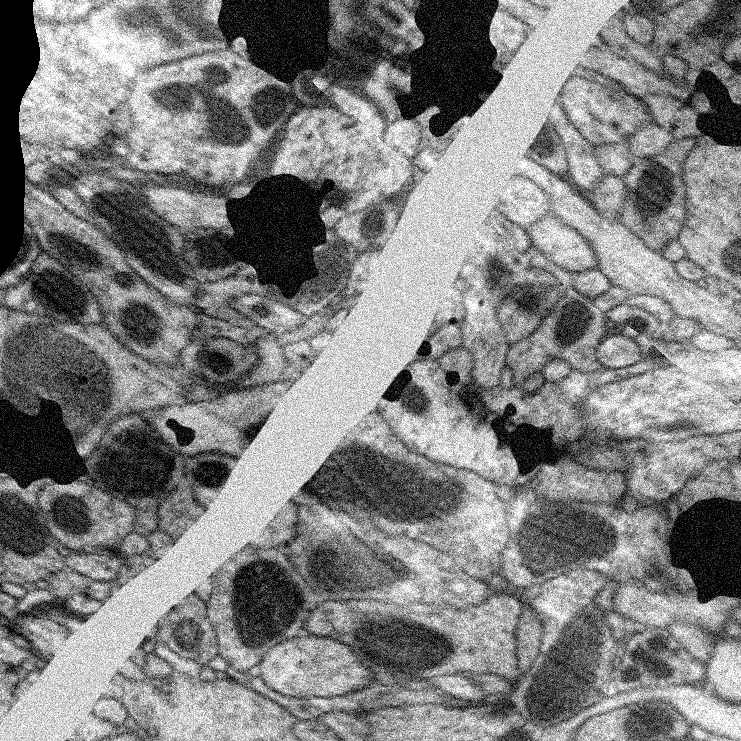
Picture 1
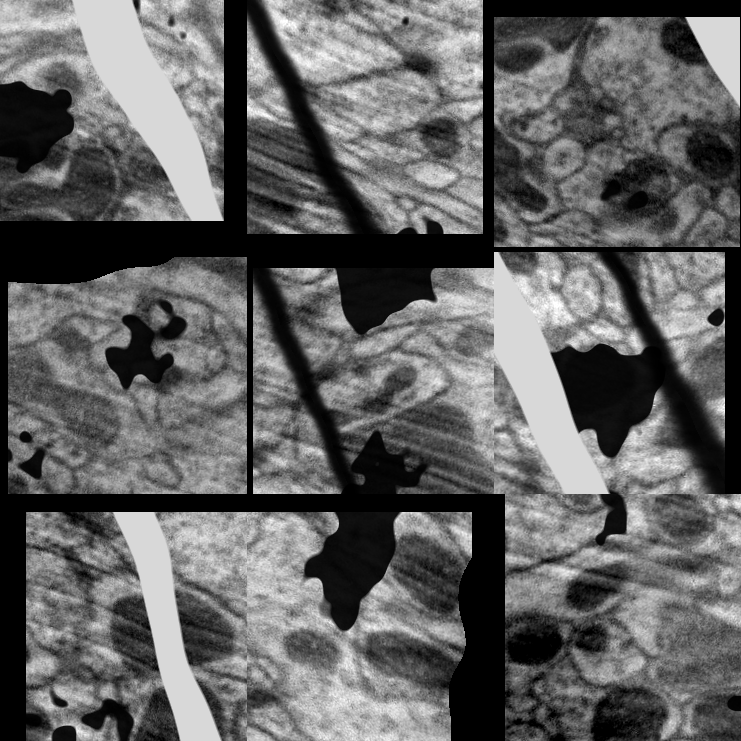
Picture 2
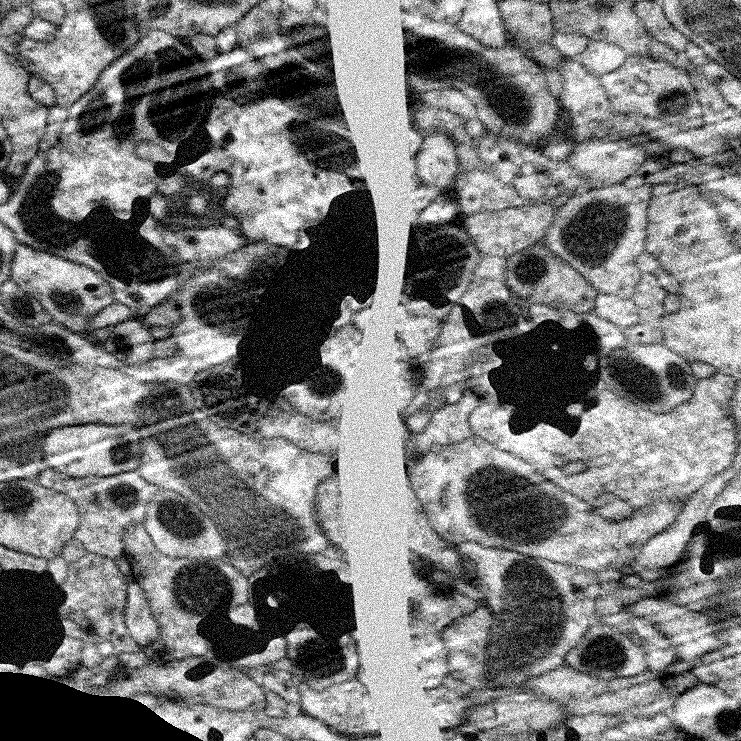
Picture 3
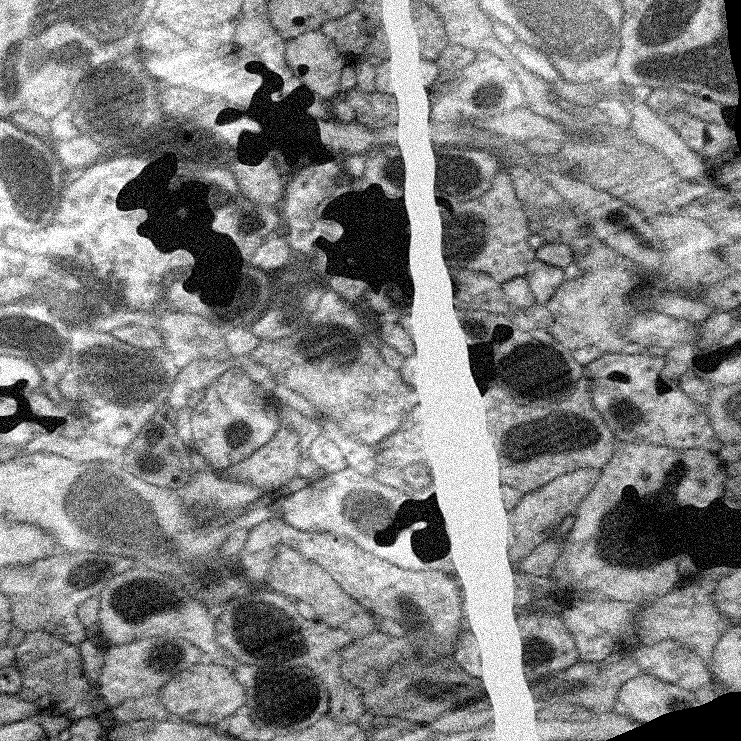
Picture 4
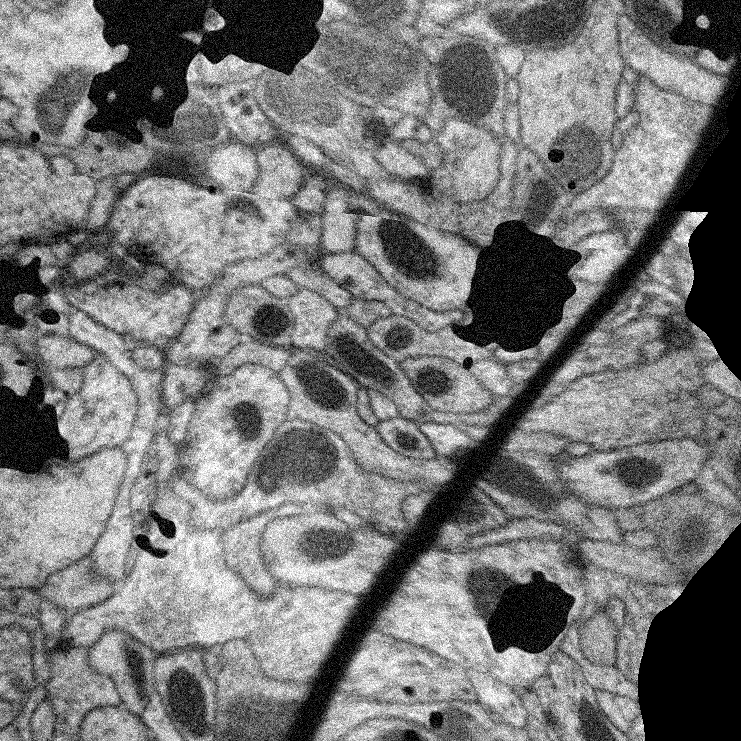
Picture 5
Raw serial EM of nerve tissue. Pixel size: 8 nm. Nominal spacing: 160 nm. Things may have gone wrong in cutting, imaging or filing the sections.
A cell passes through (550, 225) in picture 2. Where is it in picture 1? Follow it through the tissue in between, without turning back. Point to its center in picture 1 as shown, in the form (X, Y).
(272, 315)

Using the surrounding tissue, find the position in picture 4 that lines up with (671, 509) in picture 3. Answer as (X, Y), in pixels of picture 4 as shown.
(567, 499)

